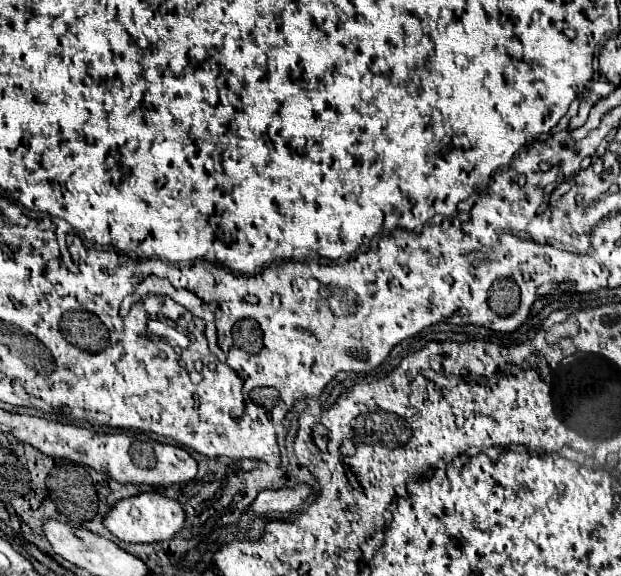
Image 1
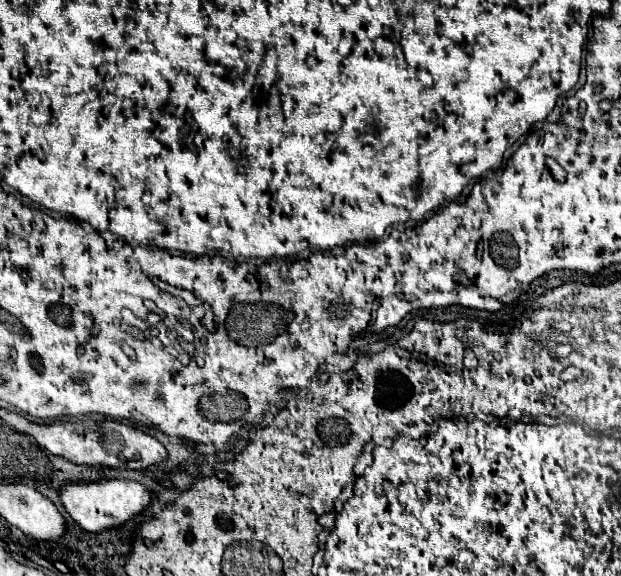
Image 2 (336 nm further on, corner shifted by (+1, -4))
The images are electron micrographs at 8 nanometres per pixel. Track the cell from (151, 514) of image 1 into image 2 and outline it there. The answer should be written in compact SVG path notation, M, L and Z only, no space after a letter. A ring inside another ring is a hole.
M98 480L98 482L66 482L60 486L60 502L76 524L88 532L102 532L124 524L138 516L150 502L150 492L130 480Z

